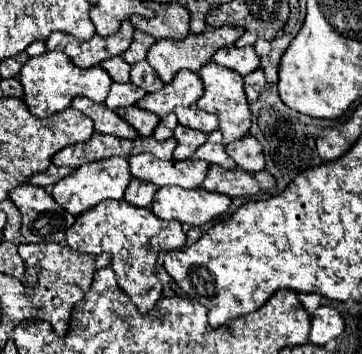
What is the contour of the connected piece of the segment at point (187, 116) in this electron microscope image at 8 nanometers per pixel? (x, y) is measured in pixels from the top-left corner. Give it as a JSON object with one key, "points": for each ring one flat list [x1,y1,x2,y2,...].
{"points":[[177,107,175,115,177,115,177,119,183,127,197,129,197,131,203,131,203,133,211,133,219,127,215,115,209,115,207,111,201,111,197,107]]}

